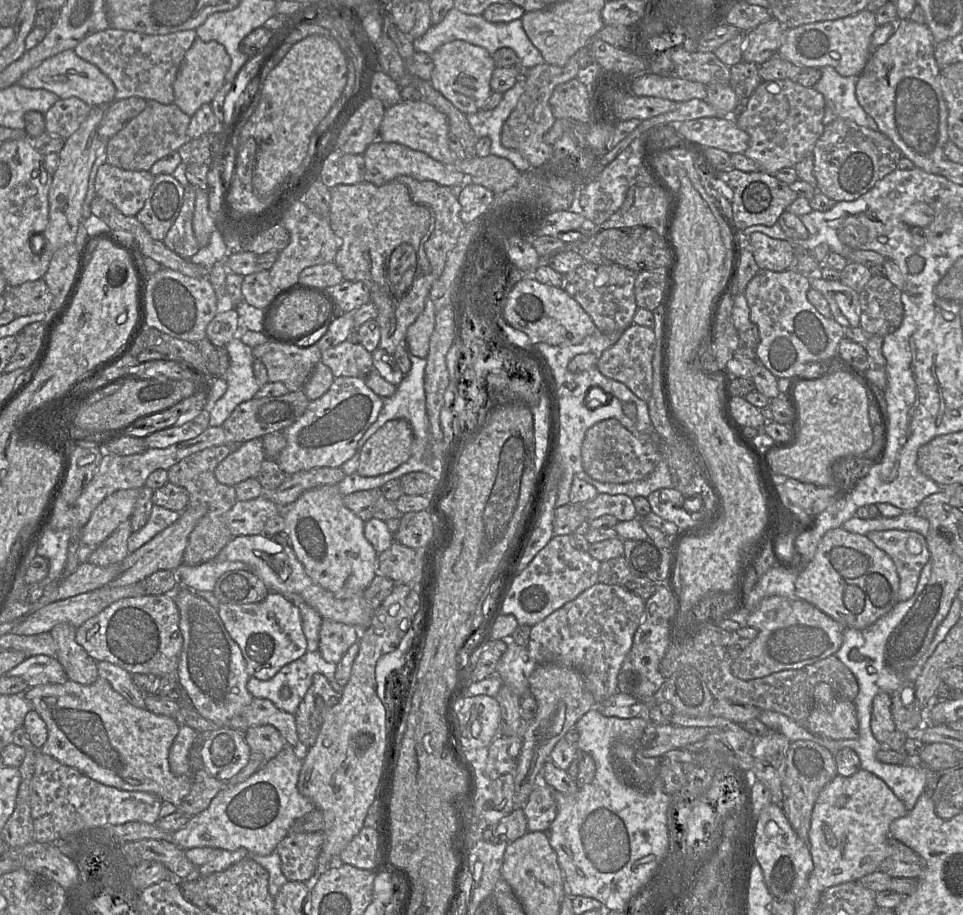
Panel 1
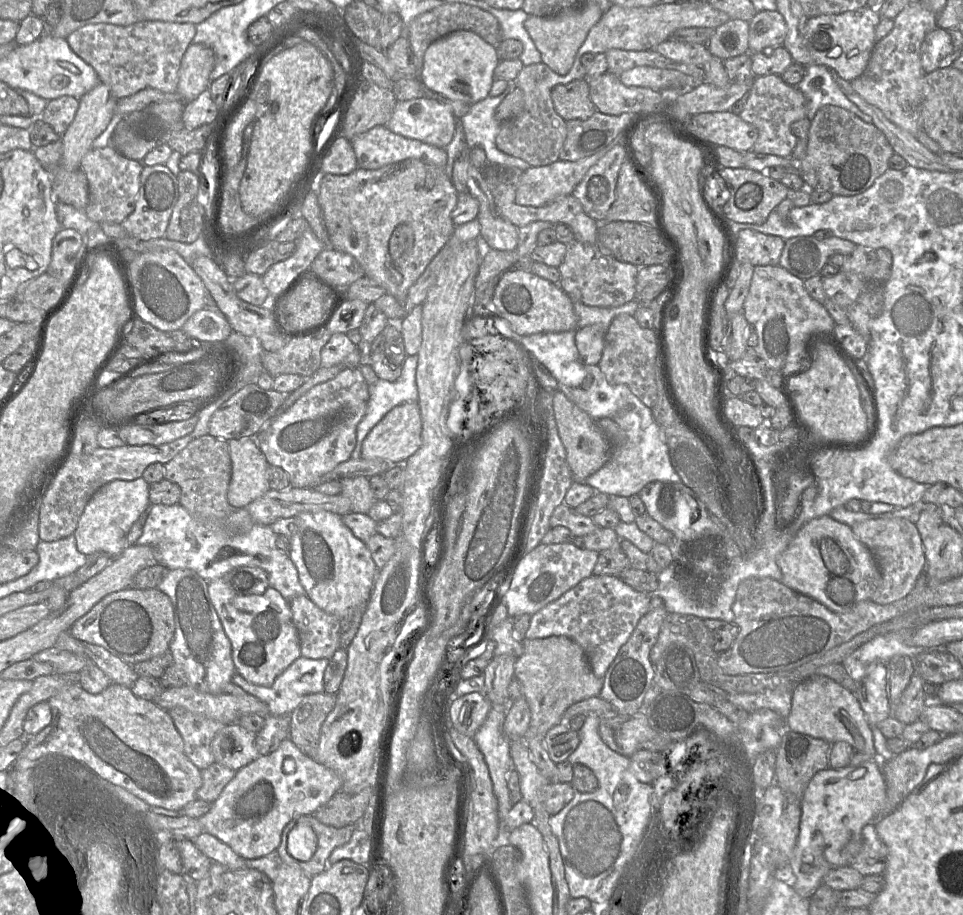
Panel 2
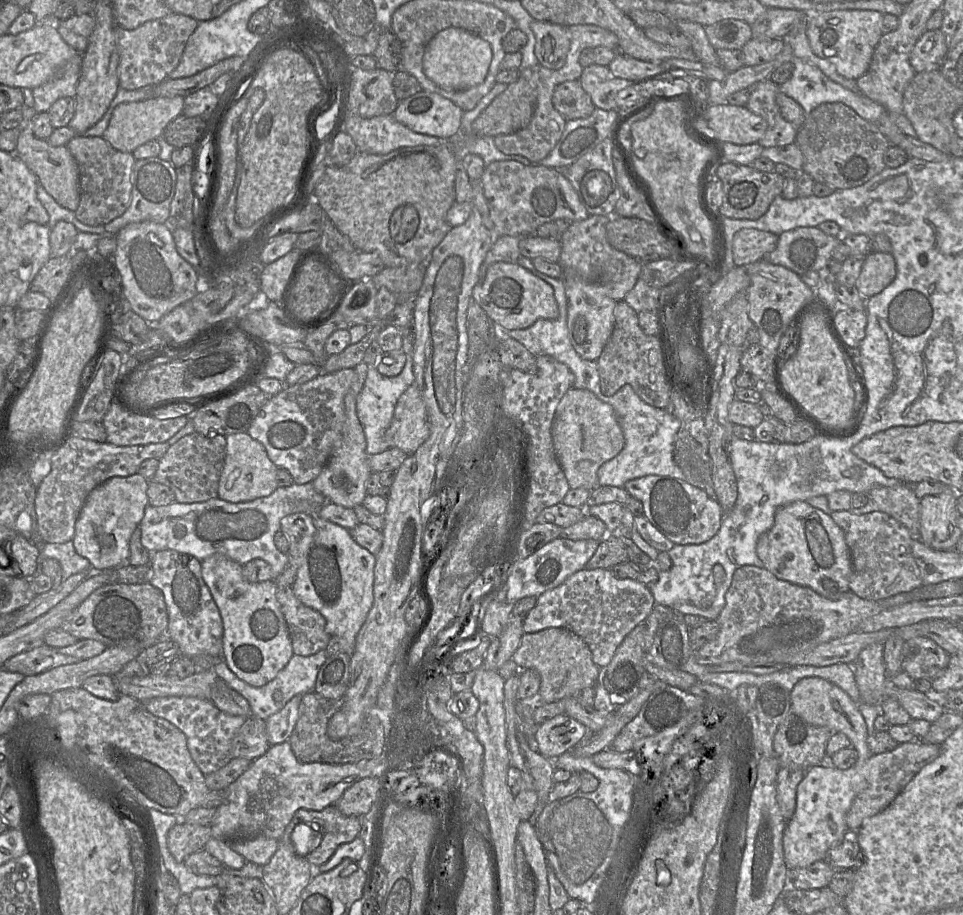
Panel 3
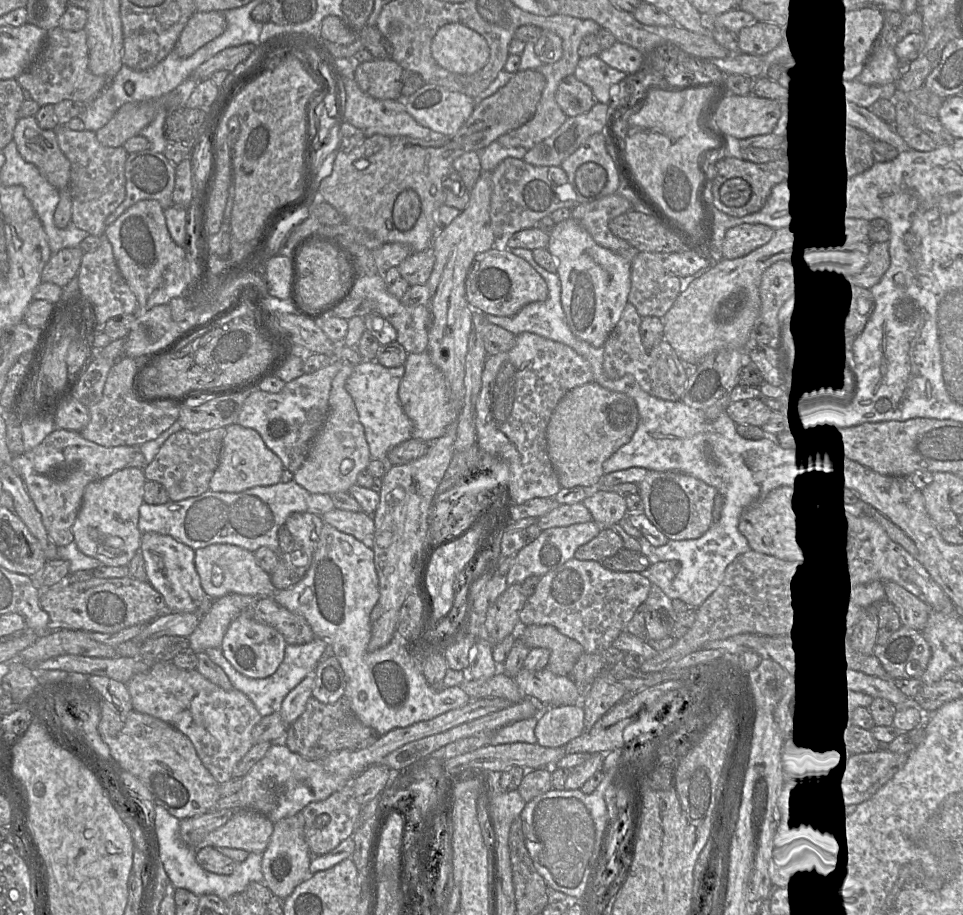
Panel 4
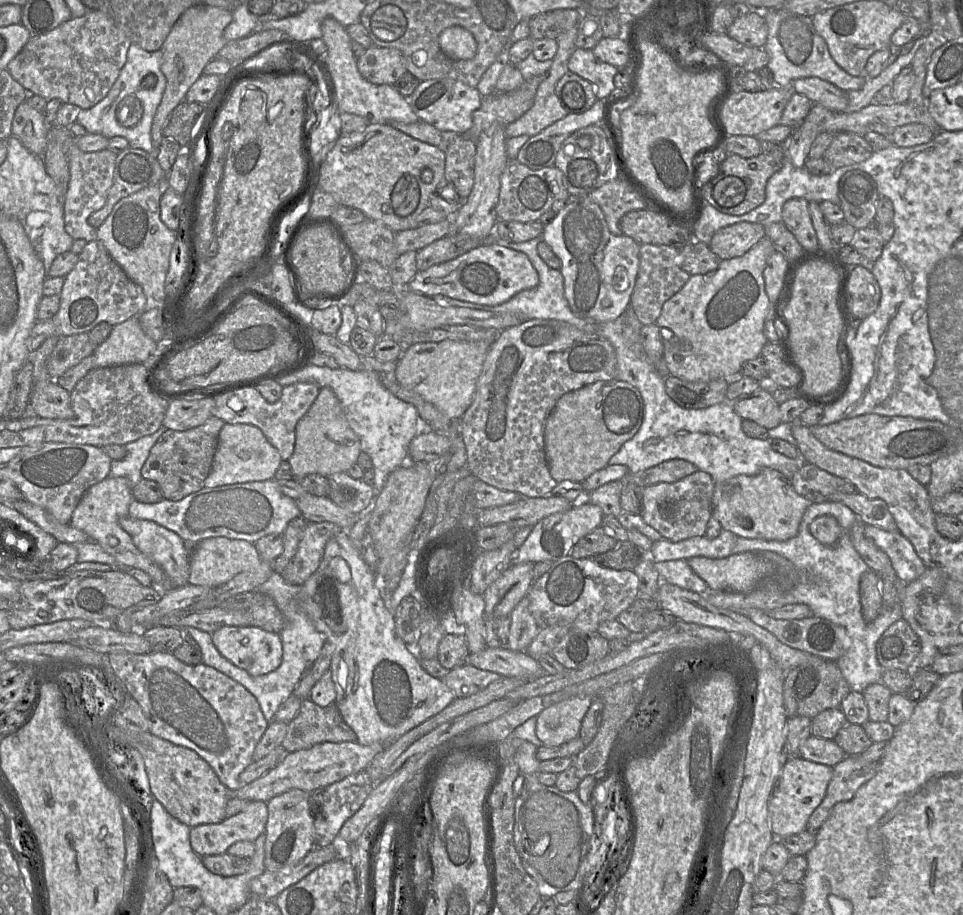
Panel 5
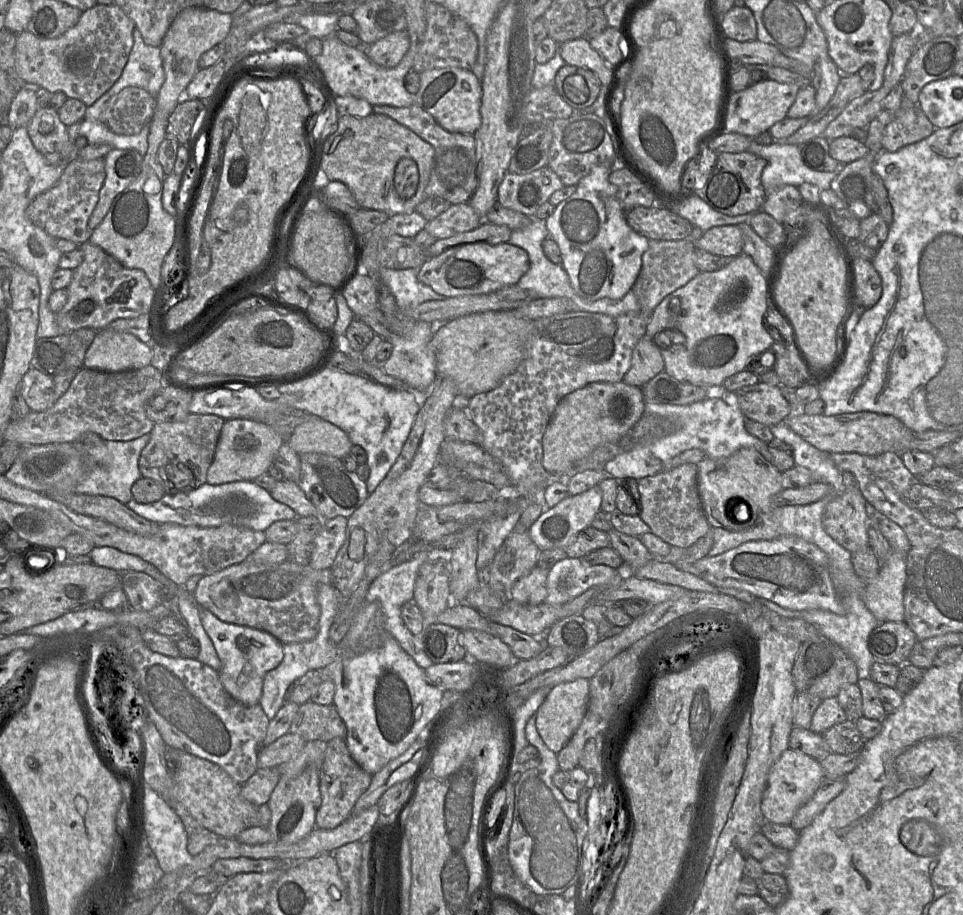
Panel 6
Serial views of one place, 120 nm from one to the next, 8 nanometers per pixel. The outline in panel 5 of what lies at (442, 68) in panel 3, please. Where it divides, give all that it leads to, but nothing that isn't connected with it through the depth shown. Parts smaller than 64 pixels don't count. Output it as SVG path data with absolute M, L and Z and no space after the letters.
M451 26L439 35L441 51L454 60L468 60L476 55L477 42L471 32L461 26Z

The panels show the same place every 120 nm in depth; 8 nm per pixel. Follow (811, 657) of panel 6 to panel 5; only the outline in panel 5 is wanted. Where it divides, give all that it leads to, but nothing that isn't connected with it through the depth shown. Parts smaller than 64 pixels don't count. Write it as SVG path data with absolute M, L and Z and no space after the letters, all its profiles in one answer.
M820 657L811 658L805 664L791 668L785 674L782 695L787 719L793 716L812 719L824 710L838 708L850 691L836 662Z

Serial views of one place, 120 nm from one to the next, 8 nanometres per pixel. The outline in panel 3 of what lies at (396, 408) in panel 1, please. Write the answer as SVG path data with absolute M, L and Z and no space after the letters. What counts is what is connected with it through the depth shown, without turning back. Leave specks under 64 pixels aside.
M412 355L406 356L402 371L394 377L383 376L374 366L369 367L363 388L356 399L356 412L364 431L366 452L369 456L381 453L389 448L384 441L384 433L391 424L397 400L414 382Z

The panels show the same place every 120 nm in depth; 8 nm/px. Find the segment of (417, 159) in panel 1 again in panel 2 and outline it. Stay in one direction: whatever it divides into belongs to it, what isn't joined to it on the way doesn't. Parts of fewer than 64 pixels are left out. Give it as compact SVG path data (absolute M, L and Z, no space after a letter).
M378 125L351 139L358 167L375 170L385 165L415 158L445 168L447 153L416 139L390 131L386 125Z

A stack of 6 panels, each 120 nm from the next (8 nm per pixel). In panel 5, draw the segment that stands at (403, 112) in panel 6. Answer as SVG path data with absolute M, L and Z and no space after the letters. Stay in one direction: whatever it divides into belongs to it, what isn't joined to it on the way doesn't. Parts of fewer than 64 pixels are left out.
M396 120L387 123L417 140L441 149L445 153L444 179L455 186L462 198L468 198L474 184L474 140L455 132L438 130L421 120L410 124Z

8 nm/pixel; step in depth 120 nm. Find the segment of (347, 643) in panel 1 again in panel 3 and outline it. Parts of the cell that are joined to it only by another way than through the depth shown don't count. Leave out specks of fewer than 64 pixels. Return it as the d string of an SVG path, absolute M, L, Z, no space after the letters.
M291 586L278 587L276 598L289 630L293 653L310 656L325 650L331 638L325 631L325 618L304 605L295 596Z

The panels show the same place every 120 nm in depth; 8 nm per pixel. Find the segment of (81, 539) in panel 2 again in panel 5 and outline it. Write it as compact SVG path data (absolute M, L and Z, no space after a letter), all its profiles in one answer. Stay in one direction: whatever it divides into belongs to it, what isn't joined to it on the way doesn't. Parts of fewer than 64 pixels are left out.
M107 477L84 493L74 509L70 524L83 531L91 541L112 555L119 565L127 569L134 567L143 570L150 576L154 587L162 592L168 592L174 589L169 576L135 546L131 536L119 524L121 518L129 516L129 505L132 500L132 487L127 478Z

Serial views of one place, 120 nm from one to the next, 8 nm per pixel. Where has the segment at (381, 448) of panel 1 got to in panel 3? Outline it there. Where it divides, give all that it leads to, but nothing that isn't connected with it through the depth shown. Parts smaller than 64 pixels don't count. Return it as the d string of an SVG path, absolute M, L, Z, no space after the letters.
M414 382L399 397L390 426L384 433L389 448L399 448L413 454L430 435L422 393Z

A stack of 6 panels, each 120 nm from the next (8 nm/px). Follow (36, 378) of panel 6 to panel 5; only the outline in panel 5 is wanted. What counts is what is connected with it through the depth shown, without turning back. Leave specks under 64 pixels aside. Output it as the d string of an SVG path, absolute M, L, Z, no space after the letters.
M36 380L32 387L30 405L41 418L70 419L74 416L70 393L55 380Z

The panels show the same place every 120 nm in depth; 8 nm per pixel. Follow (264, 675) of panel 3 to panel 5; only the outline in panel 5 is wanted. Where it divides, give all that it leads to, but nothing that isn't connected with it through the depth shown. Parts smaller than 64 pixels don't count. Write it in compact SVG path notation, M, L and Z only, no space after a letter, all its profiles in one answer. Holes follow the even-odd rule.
M225 537L208 538L193 545L190 555L189 584L209 588L222 586L240 572L254 569L261 563L261 558L253 543ZM223 626L214 631L211 636L220 654L251 676L270 673L282 662L282 642L278 633L254 626Z

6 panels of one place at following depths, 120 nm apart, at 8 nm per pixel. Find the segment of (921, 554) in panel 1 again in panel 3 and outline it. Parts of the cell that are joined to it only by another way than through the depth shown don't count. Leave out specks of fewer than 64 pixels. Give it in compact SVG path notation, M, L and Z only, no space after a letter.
M849 510L845 511L832 511L830 514L833 521L843 530L846 544L849 548L850 555L851 555L851 562L852 562L852 573L849 577L849 591L853 592L854 594L858 595L859 597L867 600L881 600L885 598L889 598L891 596L894 596L896 594L900 594L902 592L909 592L916 588L919 588L923 586L923 580L921 577L921 572L919 567L917 566L917 563L912 555L912 543L913 539L918 538L911 534L911 532L908 530L906 526L904 526L902 523L894 519L893 517L889 516L885 512L880 511L873 511L869 512L867 514L863 515L857 515Z

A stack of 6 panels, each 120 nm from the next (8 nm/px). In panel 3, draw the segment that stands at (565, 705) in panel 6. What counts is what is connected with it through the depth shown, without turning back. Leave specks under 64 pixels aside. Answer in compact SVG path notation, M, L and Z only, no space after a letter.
M557 715L537 726L535 738L539 752L546 758L557 758L584 739L587 730L572 717Z

